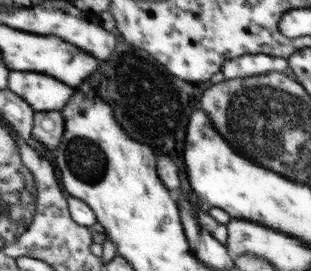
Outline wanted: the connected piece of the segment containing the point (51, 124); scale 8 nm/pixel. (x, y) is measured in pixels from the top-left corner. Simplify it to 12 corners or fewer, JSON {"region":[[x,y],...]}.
{"region":[[60,111],[35,112],[31,137],[58,148],[65,129]]}

